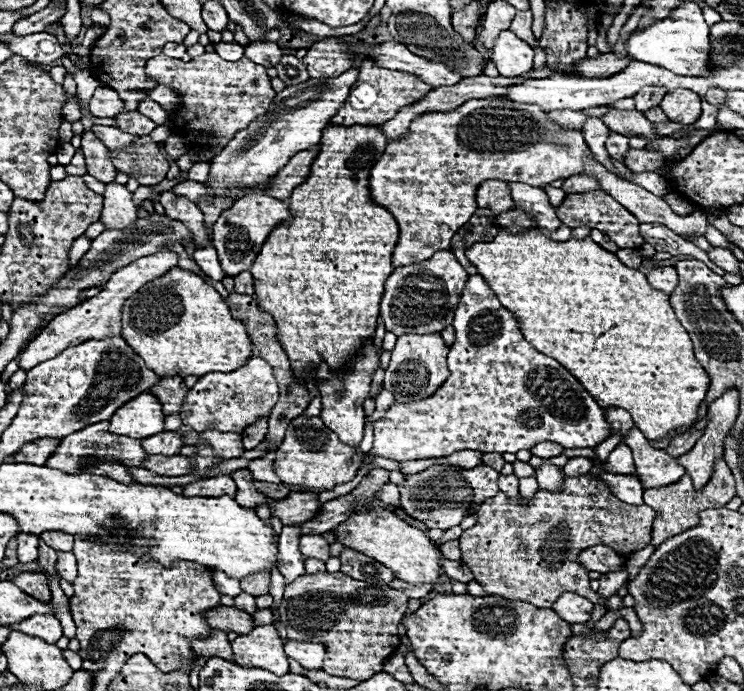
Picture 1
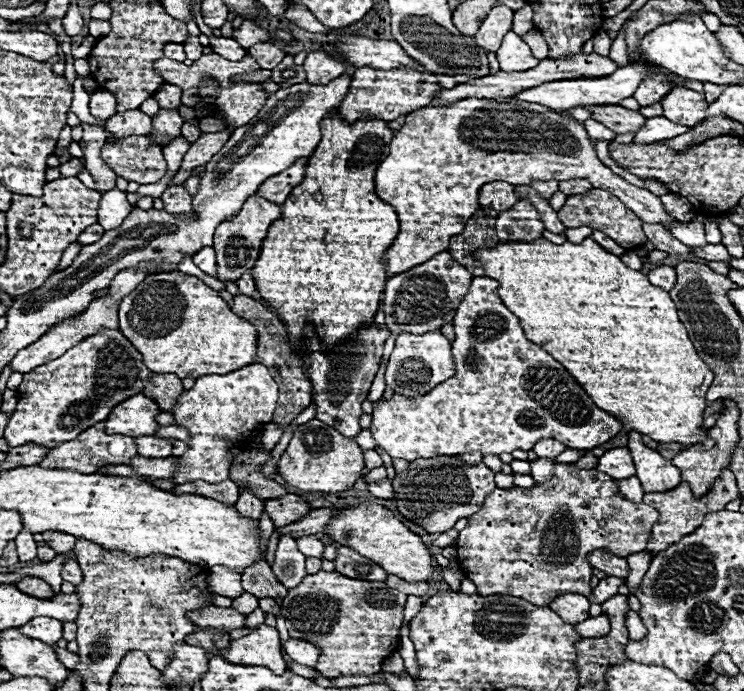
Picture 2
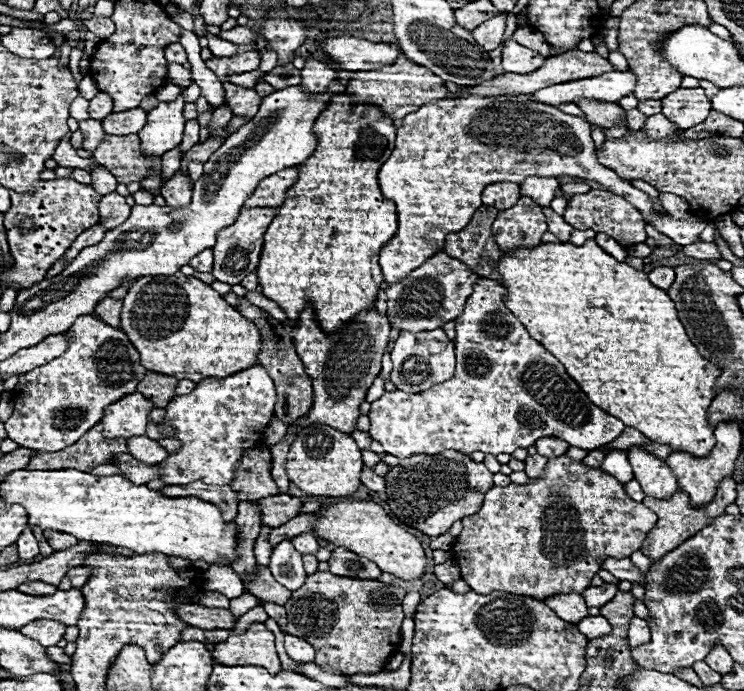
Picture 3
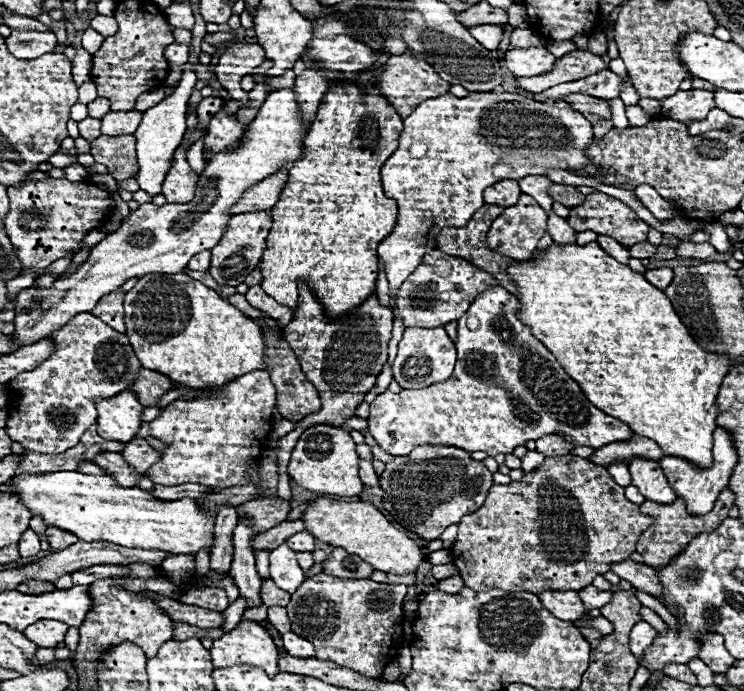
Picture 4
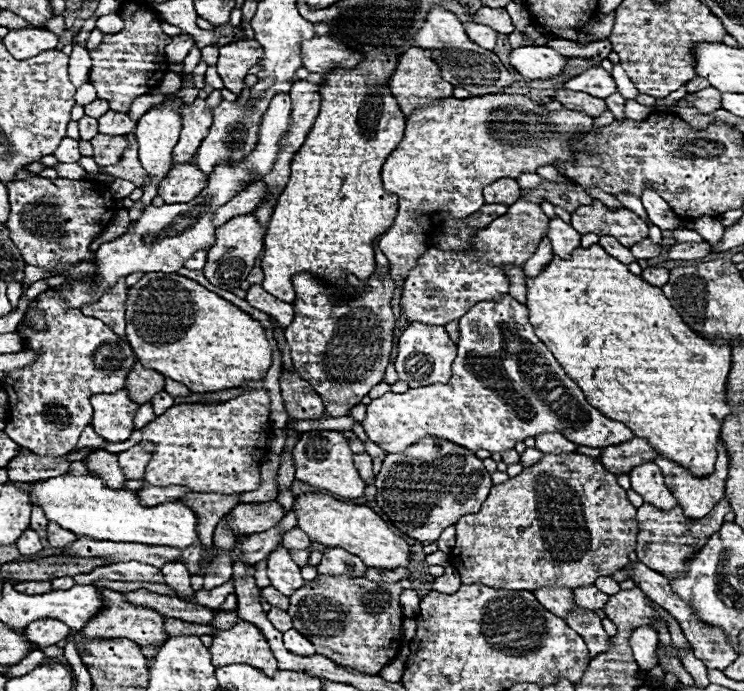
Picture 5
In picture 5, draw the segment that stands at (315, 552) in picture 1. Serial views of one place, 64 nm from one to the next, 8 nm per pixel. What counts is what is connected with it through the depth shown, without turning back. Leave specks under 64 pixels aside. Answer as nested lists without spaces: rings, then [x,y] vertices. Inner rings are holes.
[[[292,528],[284,534],[284,540],[282,540],[284,548],[288,550],[304,550],[310,546],[310,538],[300,530],[300,528]]]

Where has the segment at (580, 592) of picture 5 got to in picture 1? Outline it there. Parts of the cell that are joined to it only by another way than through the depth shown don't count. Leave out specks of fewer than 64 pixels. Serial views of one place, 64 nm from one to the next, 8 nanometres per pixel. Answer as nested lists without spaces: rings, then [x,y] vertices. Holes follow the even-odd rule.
[[[622,568],[620,572],[602,574],[598,594],[600,594],[602,598],[610,598],[610,596],[614,596],[626,582],[628,582],[628,572],[626,572],[626,568]]]

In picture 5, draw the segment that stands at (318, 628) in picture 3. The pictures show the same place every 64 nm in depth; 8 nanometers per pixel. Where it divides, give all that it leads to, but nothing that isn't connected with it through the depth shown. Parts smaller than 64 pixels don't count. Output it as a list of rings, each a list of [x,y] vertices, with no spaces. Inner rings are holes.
[[[316,576],[314,582],[290,596],[288,614],[294,620],[294,628],[316,646],[316,654],[336,664],[358,668],[358,672],[380,672],[400,650],[404,620],[400,592],[402,586],[396,582],[376,584],[352,576]],[[328,612],[338,612],[340,616],[328,616]]]

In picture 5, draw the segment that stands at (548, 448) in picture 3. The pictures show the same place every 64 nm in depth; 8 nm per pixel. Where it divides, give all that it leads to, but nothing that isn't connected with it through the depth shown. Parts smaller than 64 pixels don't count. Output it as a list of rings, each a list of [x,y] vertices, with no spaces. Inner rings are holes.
[[[542,432],[536,438],[536,448],[542,450],[544,454],[570,454],[578,446],[572,444],[570,440],[566,440],[560,432]]]

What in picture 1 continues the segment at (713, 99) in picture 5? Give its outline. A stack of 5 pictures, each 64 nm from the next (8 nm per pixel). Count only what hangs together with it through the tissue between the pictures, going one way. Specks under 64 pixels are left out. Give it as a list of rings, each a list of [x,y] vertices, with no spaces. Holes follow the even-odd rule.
[[[678,88],[674,92],[668,92],[662,102],[662,110],[666,112],[668,120],[680,122],[680,124],[694,124],[702,114],[702,98],[696,92],[690,92],[686,88]]]

